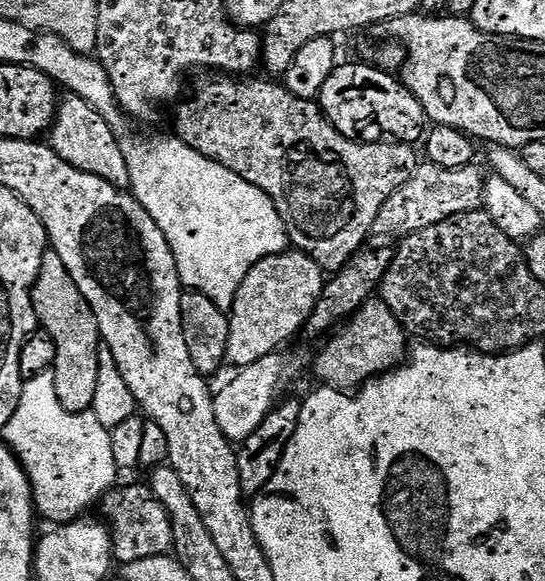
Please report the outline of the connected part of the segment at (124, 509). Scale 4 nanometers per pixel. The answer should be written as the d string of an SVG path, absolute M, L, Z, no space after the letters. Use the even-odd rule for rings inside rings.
M150 486L143 487L127 487L124 491L120 489L112 489L103 496L101 500L101 508L105 514L111 518L109 522L109 530L113 540L113 555L120 564L132 563L133 561L141 561L145 557L157 557L158 555L168 554L174 548L174 529L171 524L169 513L166 511L165 505L161 503L151 491Z

